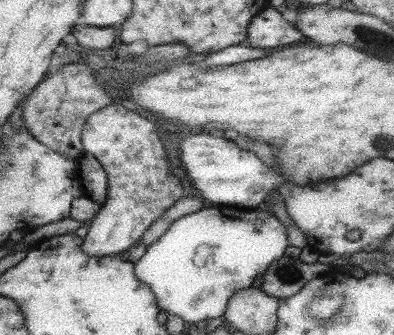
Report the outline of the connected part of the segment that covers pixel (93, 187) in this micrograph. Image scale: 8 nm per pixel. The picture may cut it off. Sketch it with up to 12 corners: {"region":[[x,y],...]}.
{"region":[[91,154],[77,165],[87,198],[101,206],[106,199],[106,175]]}

